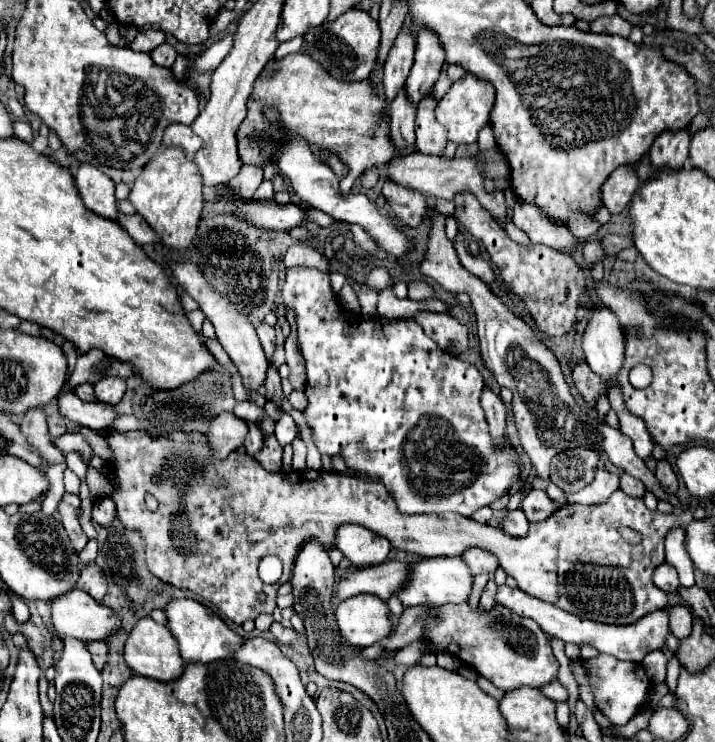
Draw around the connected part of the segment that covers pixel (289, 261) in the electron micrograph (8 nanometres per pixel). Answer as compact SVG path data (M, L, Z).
M296 242L294 246L290 246L286 256L284 256L284 264L286 264L286 268L314 266L318 270L332 274L330 272L330 260L322 252L318 252L310 242Z

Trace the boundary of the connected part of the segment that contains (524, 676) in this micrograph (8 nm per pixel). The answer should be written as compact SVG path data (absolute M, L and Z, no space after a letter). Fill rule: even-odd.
M468 602L428 608L424 638L436 652L448 652L462 664L476 668L500 690L520 686L540 688L558 674L558 660L552 654L546 634L530 618L520 618L500 604L486 612L478 610L478 606L470 608Z

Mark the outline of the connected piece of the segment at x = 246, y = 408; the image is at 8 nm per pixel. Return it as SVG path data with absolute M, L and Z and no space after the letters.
M238 402L238 406L234 408L234 414L238 414L242 420L252 420L256 422L258 418L264 416L264 410L258 408L252 402Z

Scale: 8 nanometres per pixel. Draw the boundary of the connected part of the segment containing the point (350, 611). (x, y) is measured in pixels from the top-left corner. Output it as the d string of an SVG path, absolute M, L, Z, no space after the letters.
M358 594L334 610L338 630L352 646L372 646L392 632L392 618L386 602L372 594Z

